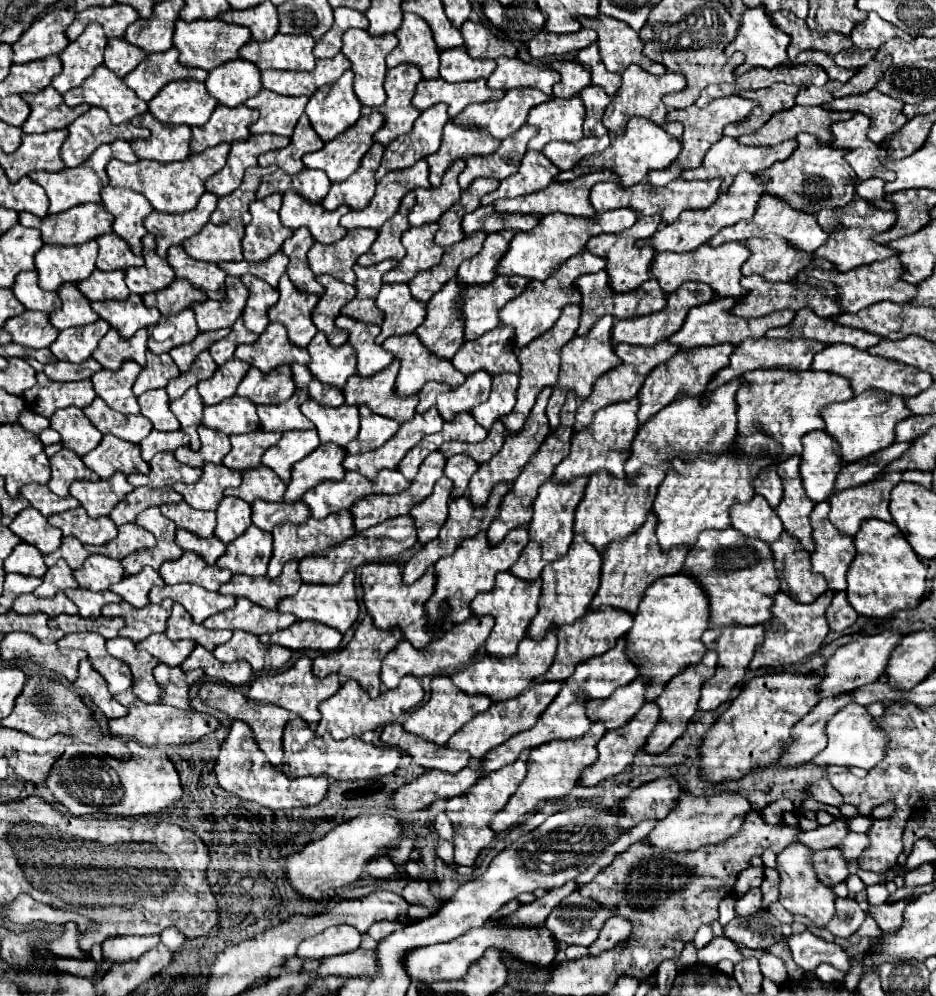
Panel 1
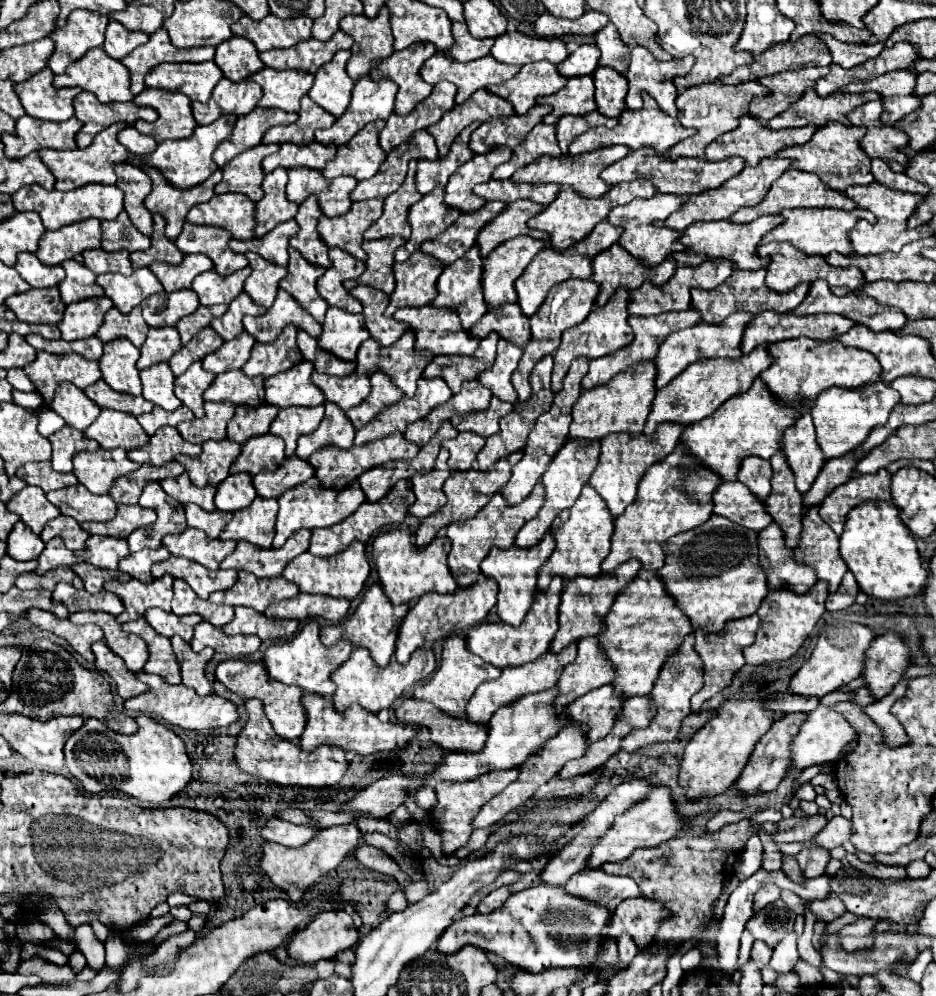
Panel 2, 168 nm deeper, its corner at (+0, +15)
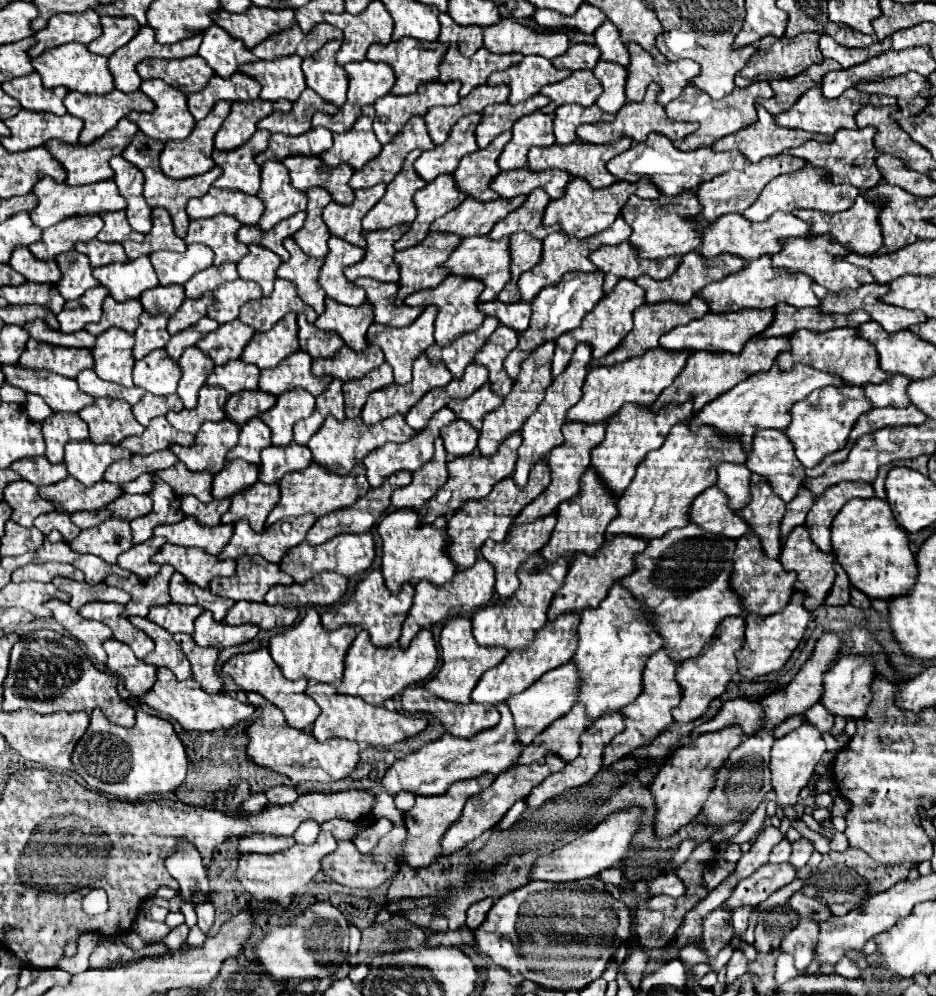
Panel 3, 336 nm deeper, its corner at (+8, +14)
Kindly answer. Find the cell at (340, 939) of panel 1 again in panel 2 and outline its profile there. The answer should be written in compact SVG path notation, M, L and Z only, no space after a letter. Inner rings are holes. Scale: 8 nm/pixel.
M322 912L306 928L298 930L288 942L288 954L302 962L314 964L322 958L330 960L338 952L358 942L358 930L346 912Z

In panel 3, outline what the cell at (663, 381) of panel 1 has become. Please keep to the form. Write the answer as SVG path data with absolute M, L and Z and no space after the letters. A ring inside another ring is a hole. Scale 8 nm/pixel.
M740 309L734 313L708 313L700 319L694 319L688 325L674 327L664 337L660 337L660 345L664 349L680 351L680 349L692 349L692 351L730 351L740 353L746 341L752 337L758 337L764 333L764 329L774 321L774 309Z

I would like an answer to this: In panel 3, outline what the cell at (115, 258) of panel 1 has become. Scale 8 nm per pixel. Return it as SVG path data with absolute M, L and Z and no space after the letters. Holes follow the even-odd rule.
M108 211L104 215L100 215L102 221L104 221L104 227L102 231L98 233L98 239L100 241L106 241L106 243L122 243L126 239L136 239L136 241L144 241L144 235L142 233L134 233L130 223L126 221L126 213L124 211Z

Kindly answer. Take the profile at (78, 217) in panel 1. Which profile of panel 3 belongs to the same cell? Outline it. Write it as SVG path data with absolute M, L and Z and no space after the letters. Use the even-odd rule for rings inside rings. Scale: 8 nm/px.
M44 177L44 179L40 179L36 183L36 187L32 191L38 197L38 207L30 213L30 217L32 217L34 225L38 225L40 229L56 225L58 221L64 221L64 219L74 217L74 215L126 209L126 199L118 193L118 187L116 187L114 179L106 179L106 181L98 181L98 183L90 183L90 185L80 185L80 187L72 187L72 185L66 185L66 183L56 183L50 177Z

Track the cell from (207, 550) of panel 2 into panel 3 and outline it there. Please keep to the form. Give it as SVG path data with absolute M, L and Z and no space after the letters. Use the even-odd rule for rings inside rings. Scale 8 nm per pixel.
M184 517L180 523L174 523L174 525L158 525L154 529L154 535L162 535L168 539L168 543L174 543L174 545L200 547L208 553L220 555L220 551L232 537L232 531L234 531L232 525L204 527L194 517Z

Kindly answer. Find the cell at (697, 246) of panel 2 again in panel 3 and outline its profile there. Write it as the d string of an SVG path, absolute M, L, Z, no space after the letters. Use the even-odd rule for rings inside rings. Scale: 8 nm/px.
M776 211L770 219L766 221L748 221L740 213L730 213L728 217L720 217L720 221L714 221L706 227L700 227L702 235L702 247L700 255L702 257L716 257L720 253L732 253L738 257L744 257L746 261L754 261L762 255L774 255L780 253L782 239L796 239L796 237L808 237L810 235L810 225L804 223L802 219L794 217L792 213L786 211Z

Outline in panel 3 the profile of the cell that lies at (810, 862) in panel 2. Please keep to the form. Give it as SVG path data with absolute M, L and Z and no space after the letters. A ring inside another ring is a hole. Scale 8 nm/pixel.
M766 863L758 871L754 871L750 877L742 879L734 887L732 895L724 901L722 907L728 911L734 911L744 905L754 907L754 905L766 901L780 887L794 881L794 877L796 877L796 869L790 867L788 863L780 863L780 865Z

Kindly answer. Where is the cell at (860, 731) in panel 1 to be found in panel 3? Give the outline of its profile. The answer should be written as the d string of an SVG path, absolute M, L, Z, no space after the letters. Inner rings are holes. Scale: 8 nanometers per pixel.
M808 723L800 725L796 731L788 733L782 739L776 739L770 753L770 773L772 773L772 791L776 793L778 807L794 807L798 795L804 787L808 787L810 777L814 775L814 767L820 761L822 753L826 751L826 743L820 731Z

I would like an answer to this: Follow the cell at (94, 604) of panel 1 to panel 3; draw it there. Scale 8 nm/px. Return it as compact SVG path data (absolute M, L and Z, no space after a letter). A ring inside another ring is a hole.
M82 555L72 565L76 565L76 569L82 569L86 573L86 583L88 585L98 585L98 583L102 583L112 573L122 575L122 577L128 577L130 575L128 571L120 569L118 565L108 565L106 561L102 561L96 555Z

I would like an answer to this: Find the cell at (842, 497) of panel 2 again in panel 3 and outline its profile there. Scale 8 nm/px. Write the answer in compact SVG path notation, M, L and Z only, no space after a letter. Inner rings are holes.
M838 483L826 489L822 497L818 497L808 511L806 529L816 547L824 553L832 551L830 545L830 525L842 505L854 497L874 497L874 489L868 483Z

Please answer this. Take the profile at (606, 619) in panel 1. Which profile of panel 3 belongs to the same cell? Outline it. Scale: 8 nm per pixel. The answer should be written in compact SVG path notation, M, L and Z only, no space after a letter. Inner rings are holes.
M618 535L618 537L602 543L594 555L576 553L574 561L570 563L570 571L566 575L564 585L560 587L560 591L552 599L548 619L554 621L562 613L572 613L572 611L580 613L582 609L598 607L600 601L608 595L608 589L618 579L622 579L622 577L626 577L626 575L630 575L634 571L634 555L644 551L646 547L648 547L646 539L632 537L632 535Z

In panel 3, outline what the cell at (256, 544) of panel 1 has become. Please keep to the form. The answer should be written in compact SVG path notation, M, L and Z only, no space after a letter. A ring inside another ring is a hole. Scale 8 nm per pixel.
M256 481L254 485L242 489L232 497L232 505L222 515L222 523L224 525L234 523L246 517L254 531L262 531L268 513L276 507L278 501L280 501L278 485L264 485L262 481Z

